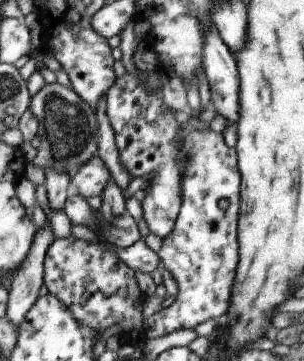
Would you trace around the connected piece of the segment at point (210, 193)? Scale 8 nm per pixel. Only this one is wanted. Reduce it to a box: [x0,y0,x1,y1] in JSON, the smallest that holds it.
[141,127,240,340]

